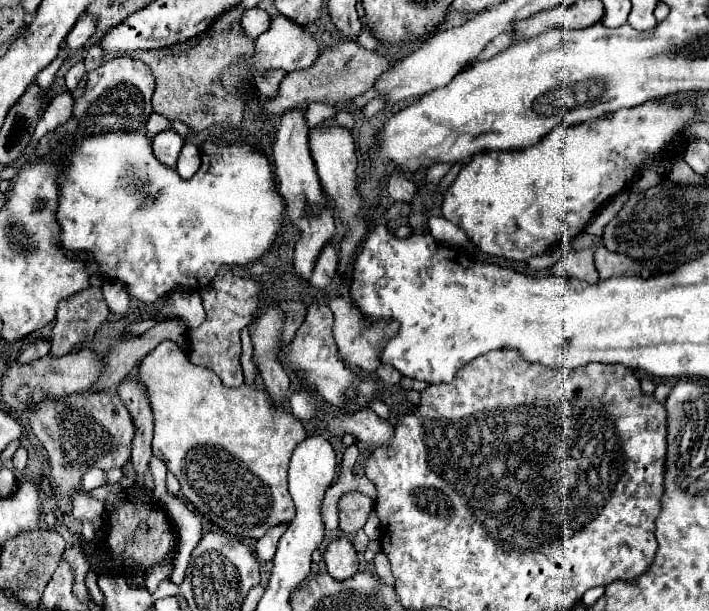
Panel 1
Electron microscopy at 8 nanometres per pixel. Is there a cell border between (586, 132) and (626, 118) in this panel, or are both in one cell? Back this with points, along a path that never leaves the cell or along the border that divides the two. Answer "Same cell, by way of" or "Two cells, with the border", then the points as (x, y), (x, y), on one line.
Same cell, by way of (606, 133)

